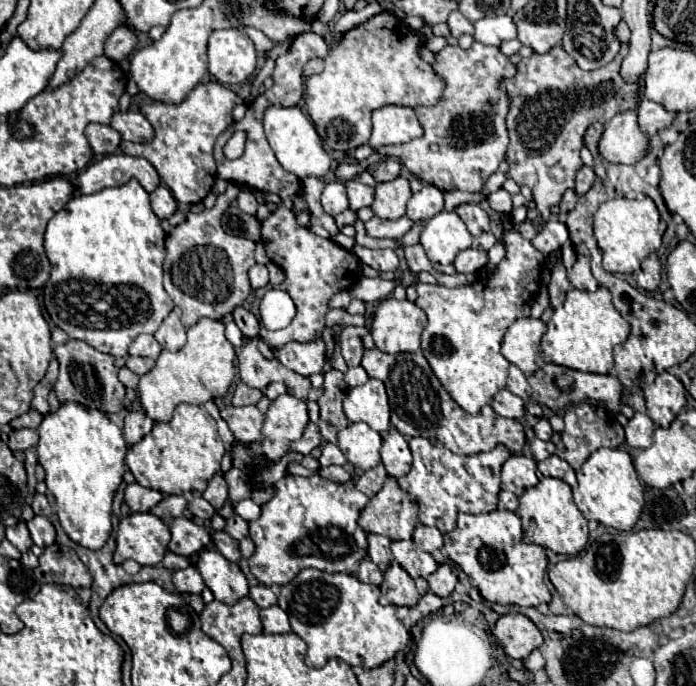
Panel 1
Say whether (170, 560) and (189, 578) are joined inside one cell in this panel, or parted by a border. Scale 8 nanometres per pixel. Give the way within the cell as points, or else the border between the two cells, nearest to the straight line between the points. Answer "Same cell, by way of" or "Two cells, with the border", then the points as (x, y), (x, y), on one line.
Two cells, with the border (173, 572), (188, 568), (192, 564)

